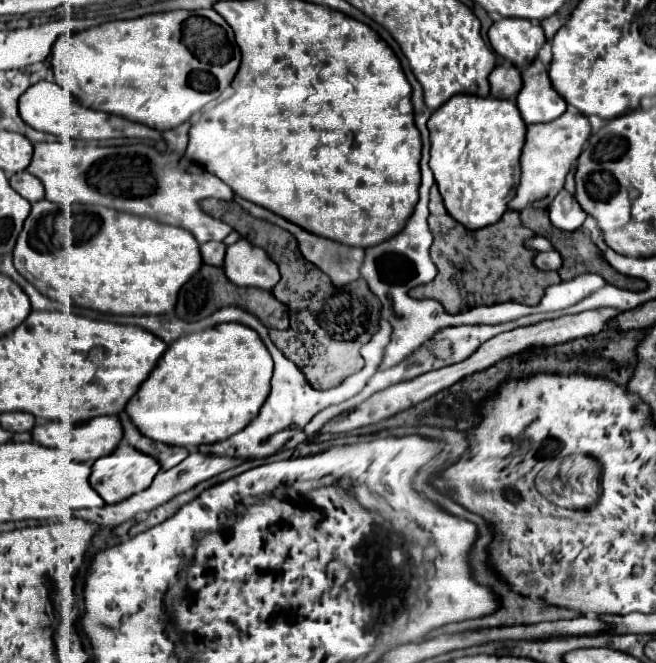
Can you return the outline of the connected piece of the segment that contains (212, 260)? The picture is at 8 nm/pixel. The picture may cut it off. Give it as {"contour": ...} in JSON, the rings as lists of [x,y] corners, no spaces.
{"contour":[[[205,242],[205,244],[201,244],[201,256],[203,256],[205,264],[223,266],[225,244],[223,242]]]}

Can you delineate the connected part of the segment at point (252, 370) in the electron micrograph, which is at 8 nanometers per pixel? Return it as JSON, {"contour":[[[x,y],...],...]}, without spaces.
{"contour":[[[237,322],[175,340],[145,384],[133,394],[125,412],[151,440],[173,446],[199,446],[241,432],[269,396],[273,360],[257,332]]]}

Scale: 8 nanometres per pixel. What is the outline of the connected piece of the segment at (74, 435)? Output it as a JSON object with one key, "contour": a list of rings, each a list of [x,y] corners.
{"contour":[[[97,416],[97,420],[89,420],[89,424],[83,424],[83,426],[67,426],[61,422],[43,422],[33,428],[31,436],[33,436],[33,442],[37,442],[37,444],[69,450],[71,458],[77,462],[95,462],[97,458],[111,454],[119,446],[119,442],[123,438],[123,428],[121,428],[121,422],[117,420],[117,416]]]}

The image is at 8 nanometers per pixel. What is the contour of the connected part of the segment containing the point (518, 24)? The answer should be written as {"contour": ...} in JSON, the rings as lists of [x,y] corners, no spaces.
{"contour":[[[501,18],[489,28],[489,44],[519,70],[525,70],[545,44],[545,34],[541,32],[539,24],[533,24],[531,20]]]}

